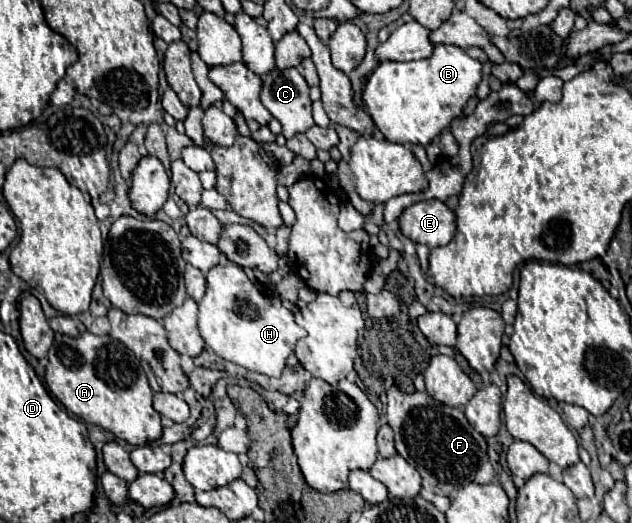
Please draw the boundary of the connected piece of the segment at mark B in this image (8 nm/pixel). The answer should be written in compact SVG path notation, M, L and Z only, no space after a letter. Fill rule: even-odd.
M438 44L426 60L380 62L362 84L362 102L376 128L388 142L430 144L454 118L464 112L470 96L476 94L482 64L462 48Z

